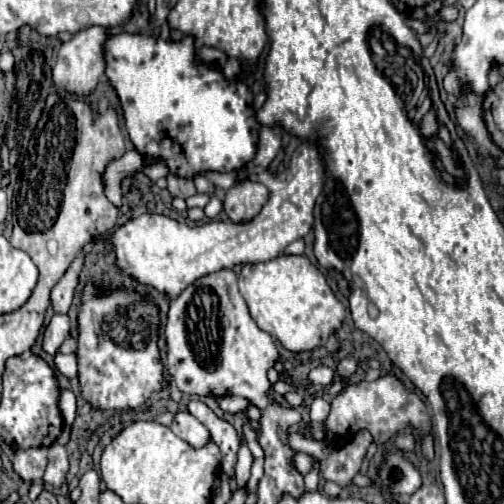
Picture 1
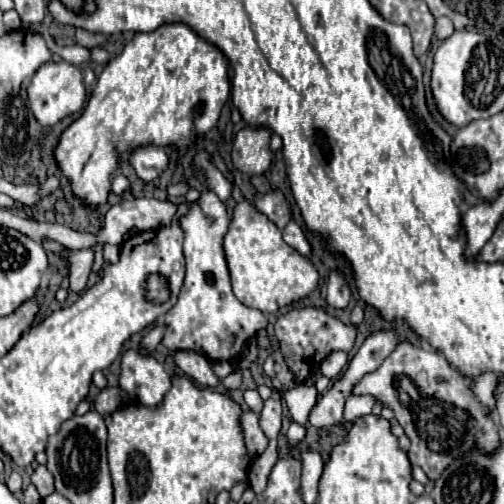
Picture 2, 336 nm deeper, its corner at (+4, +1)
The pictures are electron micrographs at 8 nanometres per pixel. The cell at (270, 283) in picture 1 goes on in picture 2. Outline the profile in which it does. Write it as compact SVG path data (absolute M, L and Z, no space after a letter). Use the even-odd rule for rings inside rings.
M240 190L232 194L236 200L230 228L224 236L224 254L232 280L234 296L260 312L278 312L278 308L300 300L314 292L318 284L318 272L312 262L300 256L282 240L282 232L262 212L250 204Z

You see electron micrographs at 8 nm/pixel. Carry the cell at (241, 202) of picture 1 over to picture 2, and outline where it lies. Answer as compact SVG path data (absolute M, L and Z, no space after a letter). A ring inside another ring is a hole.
M242 128L234 138L232 148L232 162L240 172L246 174L262 174L272 164L272 150L270 150L270 136L268 128Z

